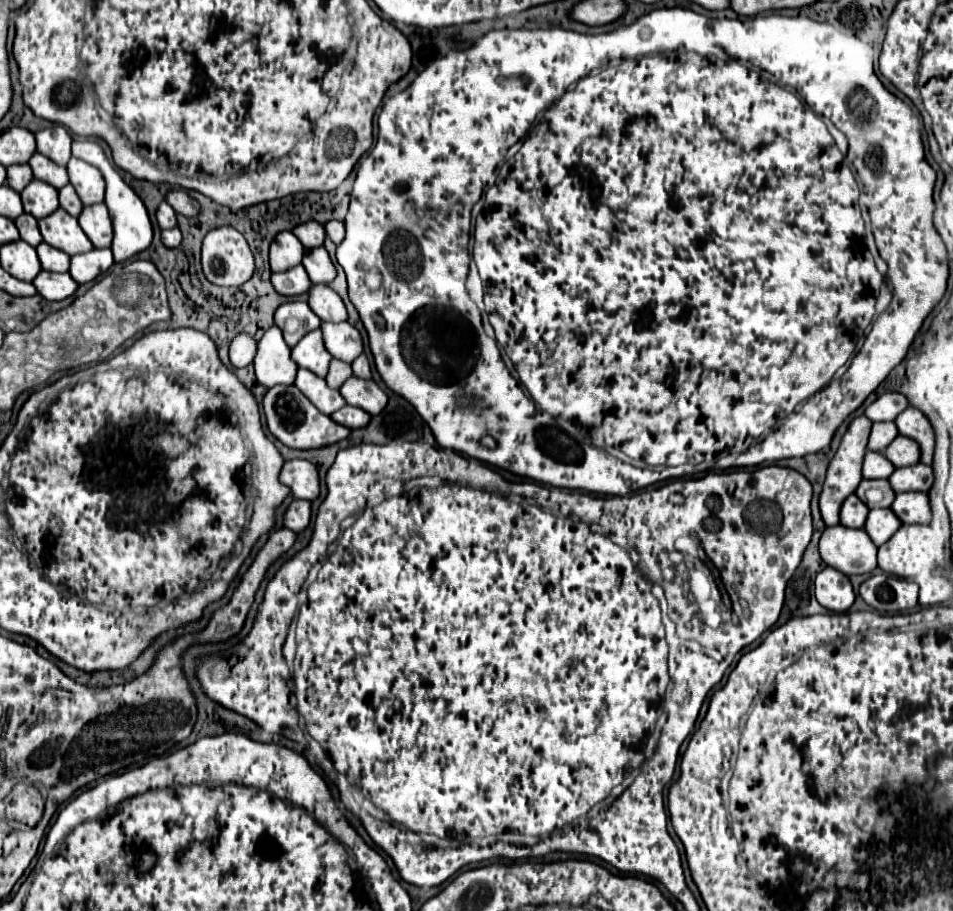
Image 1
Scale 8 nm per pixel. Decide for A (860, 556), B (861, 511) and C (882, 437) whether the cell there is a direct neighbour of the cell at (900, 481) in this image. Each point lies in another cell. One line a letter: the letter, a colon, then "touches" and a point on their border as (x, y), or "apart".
A: apart
B: apart
C: apart

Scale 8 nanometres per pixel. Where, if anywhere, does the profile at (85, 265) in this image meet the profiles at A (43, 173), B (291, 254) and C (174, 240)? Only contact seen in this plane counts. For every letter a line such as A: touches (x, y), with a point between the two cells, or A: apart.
A: apart
B: apart
C: apart

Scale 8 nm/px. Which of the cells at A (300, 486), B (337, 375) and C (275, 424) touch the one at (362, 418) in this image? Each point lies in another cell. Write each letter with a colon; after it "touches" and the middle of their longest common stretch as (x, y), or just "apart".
A: apart
B: apart
C: touches (340, 423)

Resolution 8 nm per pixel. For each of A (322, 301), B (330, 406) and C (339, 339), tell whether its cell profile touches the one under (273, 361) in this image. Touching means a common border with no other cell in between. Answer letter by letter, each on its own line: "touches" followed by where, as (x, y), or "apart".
A: apart
B: touches (295, 376)
C: apart

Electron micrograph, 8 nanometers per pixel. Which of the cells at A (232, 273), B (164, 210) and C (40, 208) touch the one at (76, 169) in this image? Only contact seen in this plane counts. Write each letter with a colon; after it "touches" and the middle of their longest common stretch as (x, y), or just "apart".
A: apart
B: apart
C: apart

